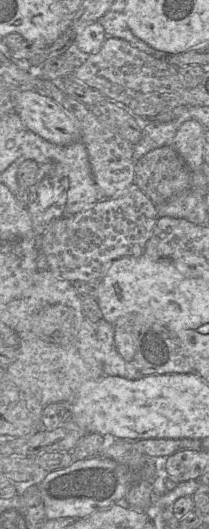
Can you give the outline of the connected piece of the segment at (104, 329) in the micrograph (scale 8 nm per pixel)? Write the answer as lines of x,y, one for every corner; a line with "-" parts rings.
101,318
96,323
97,360
103,367
105,376
119,376
137,380
143,375
118,353
114,342
114,326

